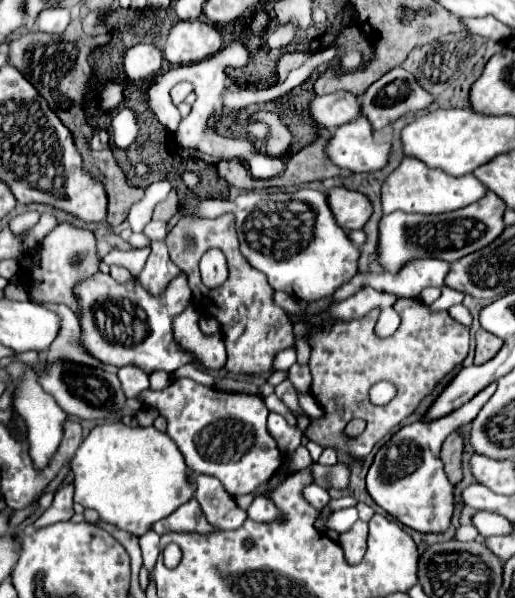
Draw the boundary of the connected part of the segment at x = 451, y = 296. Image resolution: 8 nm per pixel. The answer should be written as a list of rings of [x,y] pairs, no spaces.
[[[443,288],[443,294],[433,302],[433,304],[429,304],[429,310],[449,310],[453,304],[459,304],[461,300],[465,298],[465,294],[461,294],[461,292],[457,292],[457,290],[453,290],[453,288]]]

